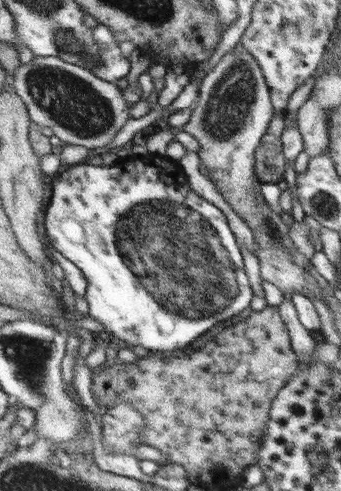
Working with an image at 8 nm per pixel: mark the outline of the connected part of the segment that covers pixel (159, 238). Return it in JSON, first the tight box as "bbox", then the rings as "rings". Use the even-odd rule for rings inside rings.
{"bbox":[45,156,253,351],"rings":[[[156,156],[152,163],[140,165],[136,171],[126,171],[118,164],[110,166],[94,166],[87,163],[68,166],[60,175],[50,181],[51,194],[45,210],[45,229],[47,237],[66,259],[75,263],[88,280],[87,300],[89,303],[89,315],[104,325],[104,328],[114,335],[114,338],[124,342],[128,347],[140,346],[148,351],[180,351],[188,345],[192,345],[196,339],[200,339],[204,333],[218,323],[232,319],[251,307],[253,300],[252,287],[244,269],[244,257],[240,253],[240,246],[236,243],[236,235],[232,233],[226,215],[216,207],[200,197],[196,191],[192,191],[182,167],[176,163],[170,163],[166,156]],[[152,163],[158,163],[158,175],[154,175]]]}

